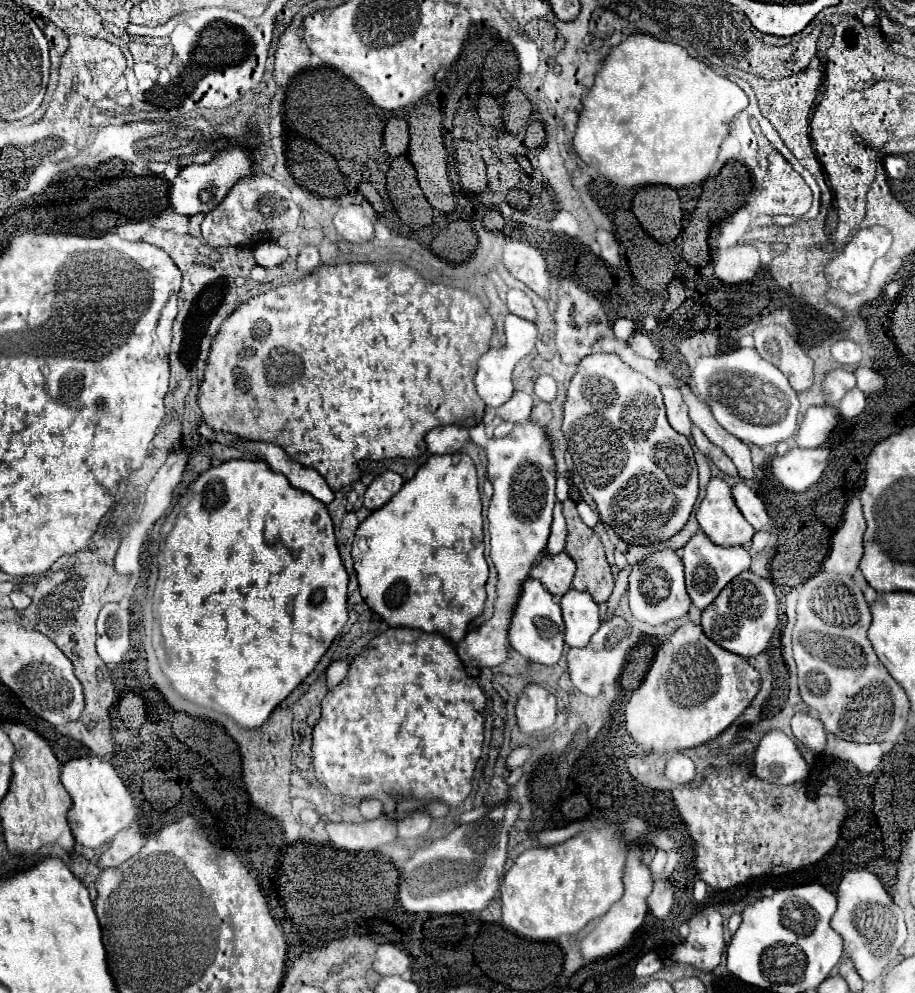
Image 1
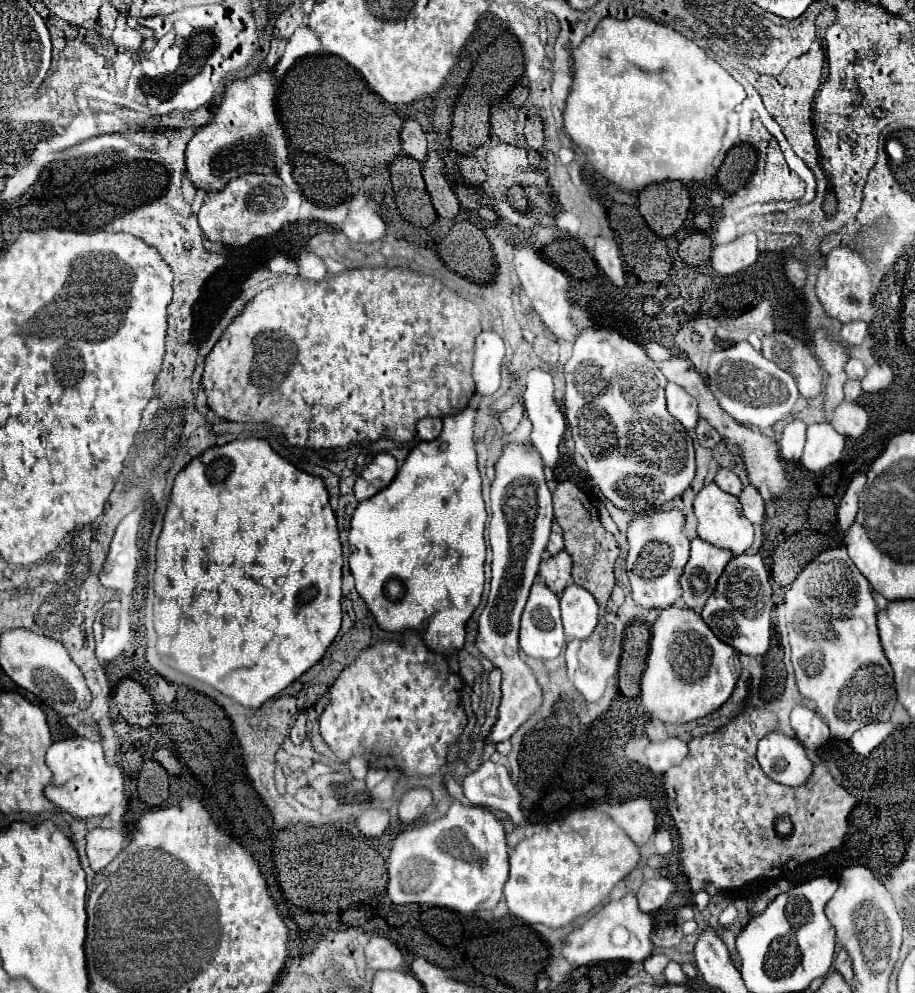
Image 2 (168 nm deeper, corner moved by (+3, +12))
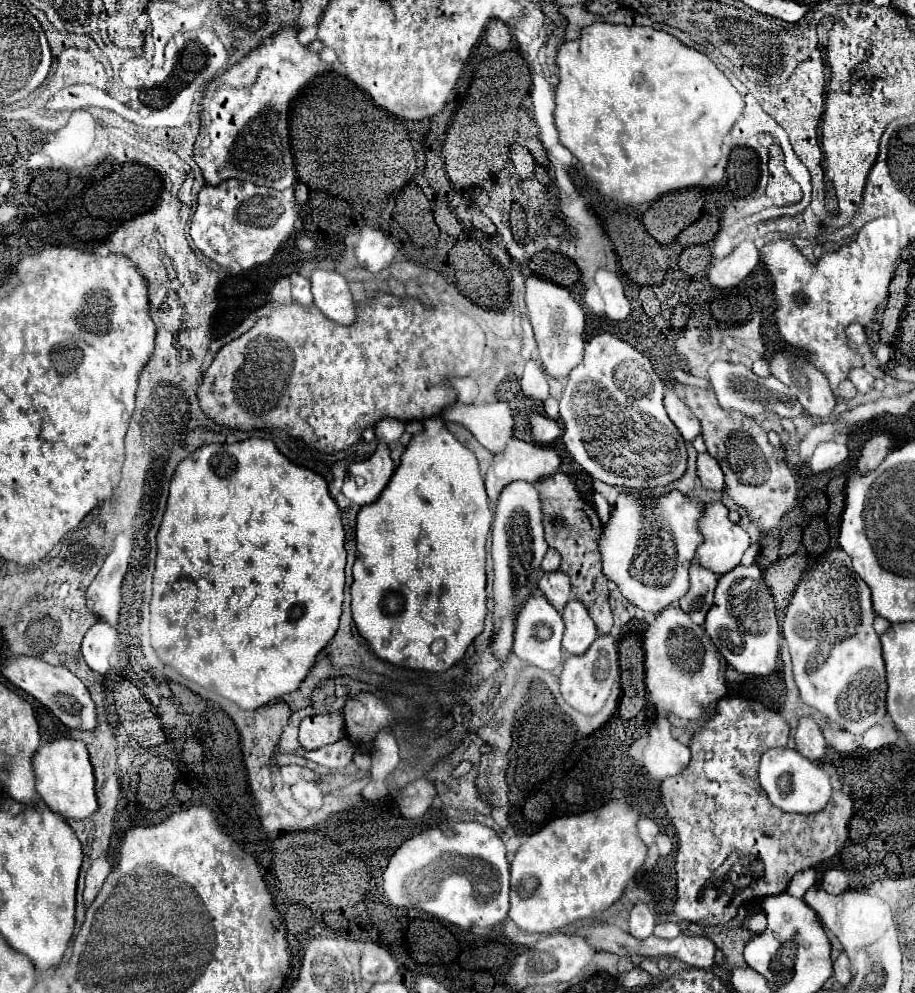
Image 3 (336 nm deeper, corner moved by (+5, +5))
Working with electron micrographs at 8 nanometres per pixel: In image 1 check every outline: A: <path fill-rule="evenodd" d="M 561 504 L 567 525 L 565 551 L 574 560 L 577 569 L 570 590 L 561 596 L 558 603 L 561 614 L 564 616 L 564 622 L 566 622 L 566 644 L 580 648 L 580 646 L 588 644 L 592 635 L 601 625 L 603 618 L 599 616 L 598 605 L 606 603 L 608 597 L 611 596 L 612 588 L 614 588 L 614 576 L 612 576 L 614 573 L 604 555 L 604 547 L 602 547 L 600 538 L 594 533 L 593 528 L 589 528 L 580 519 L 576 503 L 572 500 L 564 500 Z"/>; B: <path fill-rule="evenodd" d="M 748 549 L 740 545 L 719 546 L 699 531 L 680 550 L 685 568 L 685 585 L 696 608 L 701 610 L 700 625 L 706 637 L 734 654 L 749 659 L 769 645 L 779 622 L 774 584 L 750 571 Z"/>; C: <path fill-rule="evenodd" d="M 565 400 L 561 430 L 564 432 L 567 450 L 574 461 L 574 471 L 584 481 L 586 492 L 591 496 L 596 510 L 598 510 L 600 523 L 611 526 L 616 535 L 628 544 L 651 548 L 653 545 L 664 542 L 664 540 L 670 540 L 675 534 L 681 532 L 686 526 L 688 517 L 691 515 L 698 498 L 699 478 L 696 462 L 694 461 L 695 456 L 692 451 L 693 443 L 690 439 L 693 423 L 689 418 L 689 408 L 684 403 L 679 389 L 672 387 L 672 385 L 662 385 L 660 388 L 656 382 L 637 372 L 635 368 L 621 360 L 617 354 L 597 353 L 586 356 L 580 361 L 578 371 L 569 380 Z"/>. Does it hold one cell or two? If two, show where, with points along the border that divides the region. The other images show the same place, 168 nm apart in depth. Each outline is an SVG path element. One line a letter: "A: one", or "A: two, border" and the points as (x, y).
A: two, border (571, 587), (585, 591), (597, 605)
B: two, border (749, 569), (742, 571), (733, 578), (702, 611)
C: two, border (661, 388), (660, 392), (667, 421), (677, 431), (689, 438)

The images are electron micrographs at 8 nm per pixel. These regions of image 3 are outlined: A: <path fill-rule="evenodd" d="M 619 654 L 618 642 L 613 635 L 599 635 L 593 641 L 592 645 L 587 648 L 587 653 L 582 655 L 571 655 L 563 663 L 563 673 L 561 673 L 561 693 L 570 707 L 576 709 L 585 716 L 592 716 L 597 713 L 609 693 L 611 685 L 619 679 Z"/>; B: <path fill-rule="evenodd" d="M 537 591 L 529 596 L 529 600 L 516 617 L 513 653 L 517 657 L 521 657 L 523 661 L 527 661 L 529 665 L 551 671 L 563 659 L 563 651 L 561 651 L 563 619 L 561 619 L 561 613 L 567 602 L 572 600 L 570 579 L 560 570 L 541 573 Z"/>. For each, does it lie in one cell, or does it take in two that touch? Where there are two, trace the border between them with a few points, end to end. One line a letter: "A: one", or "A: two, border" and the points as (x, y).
A: one
B: two, border (538, 592), (556, 610), (561, 612)

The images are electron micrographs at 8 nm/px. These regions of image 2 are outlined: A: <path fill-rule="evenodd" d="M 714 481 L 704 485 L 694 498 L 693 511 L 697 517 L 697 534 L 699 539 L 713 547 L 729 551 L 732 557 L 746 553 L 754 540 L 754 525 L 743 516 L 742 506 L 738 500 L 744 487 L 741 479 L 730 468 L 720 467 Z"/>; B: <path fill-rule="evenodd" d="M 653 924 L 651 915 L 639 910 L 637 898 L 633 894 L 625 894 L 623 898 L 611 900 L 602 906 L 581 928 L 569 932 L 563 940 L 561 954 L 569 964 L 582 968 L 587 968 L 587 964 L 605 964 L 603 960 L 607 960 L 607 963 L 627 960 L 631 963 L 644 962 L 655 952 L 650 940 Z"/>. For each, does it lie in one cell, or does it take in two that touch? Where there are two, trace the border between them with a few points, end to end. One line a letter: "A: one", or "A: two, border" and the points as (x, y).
A: two, border (713, 481), (724, 491), (737, 497)
B: one

